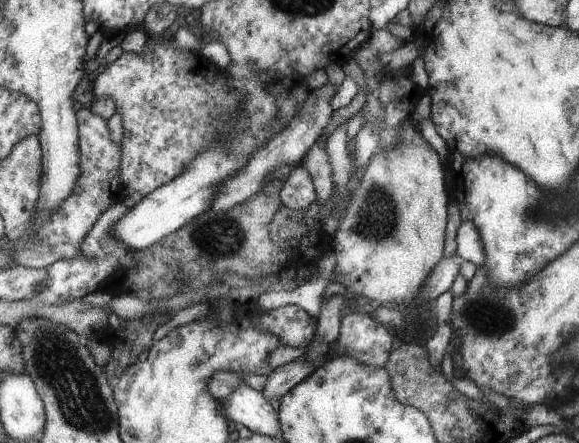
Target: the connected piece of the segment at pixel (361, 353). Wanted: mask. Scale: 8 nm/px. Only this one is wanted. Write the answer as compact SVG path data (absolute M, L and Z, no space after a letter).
M358 309L347 311L341 320L340 340L347 348L344 355L377 369L385 368L399 343L391 328Z

